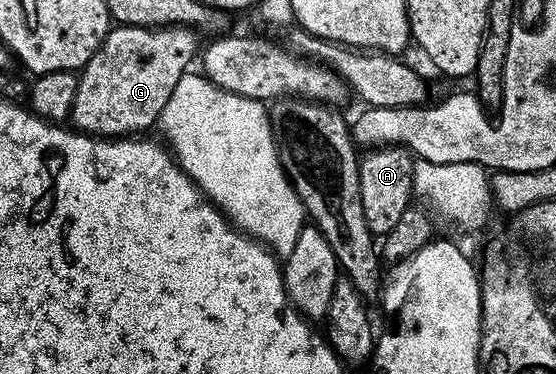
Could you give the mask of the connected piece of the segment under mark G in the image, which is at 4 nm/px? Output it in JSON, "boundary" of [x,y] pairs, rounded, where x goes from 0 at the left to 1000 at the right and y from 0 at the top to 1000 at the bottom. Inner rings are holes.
{"boundary":[[[205,67],[185,118],[156,160],[156,171],[142,193],[135,278],[128,326],[147,358],[165,358],[178,369],[221,369],[254,364],[268,345],[281,340],[290,324],[293,289],[300,289],[300,267],[308,267],[308,246],[315,246],[315,225],[342,184],[340,163],[356,142],[356,83],[336,70],[219,70]]]}

